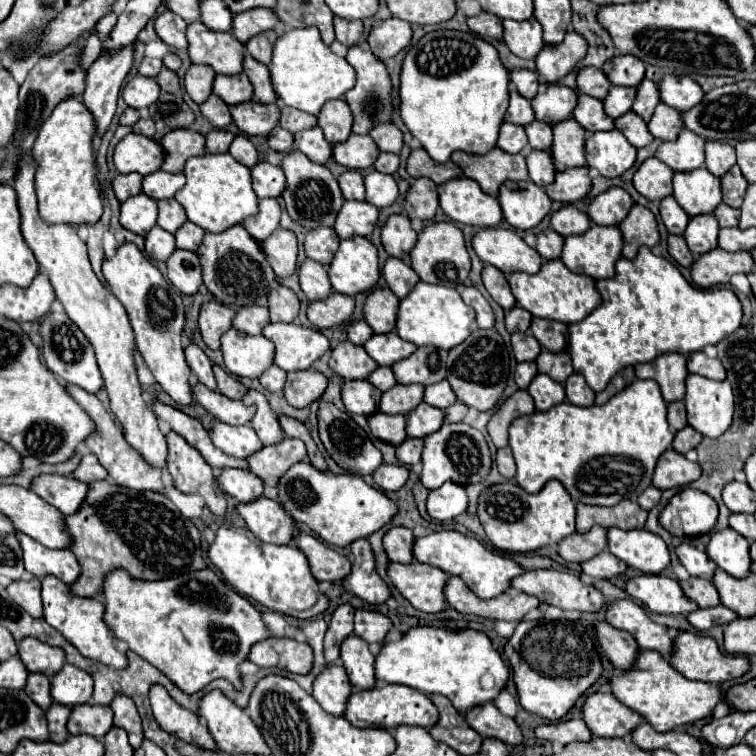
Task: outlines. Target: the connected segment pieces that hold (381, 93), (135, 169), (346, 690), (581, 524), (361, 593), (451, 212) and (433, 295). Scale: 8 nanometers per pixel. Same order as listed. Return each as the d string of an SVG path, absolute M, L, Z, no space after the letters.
M362 47L348 49L348 63L356 71L356 83L346 93L346 103L350 105L352 115L354 115L352 133L366 135L366 133L370 133L370 129L372 129L374 123L386 123L386 121L390 121L390 115L392 115L392 97L390 97L392 85L390 85L390 77L388 77L388 71L386 71L384 63L380 59L376 59L372 55L372 51L362 49Z
M136 133L126 135L114 149L114 165L118 173L148 175L160 169L164 151L158 141L140 137Z
M330 665L324 673L314 681L314 699L320 703L324 711L336 717L344 717L344 709L350 693L354 693L352 683L342 665Z
M620 501L614 507L590 507L584 503L576 505L576 531L586 533L592 525L620 527L620 529L640 529L646 523L646 511L638 503Z
M358 539L350 545L350 553L352 553L352 573L348 575L348 579L342 581L342 585L358 595L360 599L368 601L368 603L386 603L386 599L392 597L390 587L382 581L382 577L376 573L376 559L374 559L374 551L368 543L368 539Z
M456 177L438 187L442 211L456 223L476 227L496 227L502 221L502 209L496 197L486 195L474 179Z
M418 281L414 289L400 299L398 315L396 315L396 333L414 345L434 345L438 349L452 349L460 345L474 325L476 313L472 307L468 307L460 293L454 287L444 285L428 285Z

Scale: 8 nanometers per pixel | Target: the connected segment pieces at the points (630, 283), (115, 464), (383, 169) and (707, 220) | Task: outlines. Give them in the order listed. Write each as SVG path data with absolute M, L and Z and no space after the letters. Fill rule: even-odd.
M640 247L640 253L632 261L620 257L616 261L616 275L612 279L596 281L596 289L602 295L602 303L586 319L568 325L568 353L572 357L574 371L580 373L594 391L602 391L608 381L628 365L648 363L670 351L682 355L700 351L704 345L716 345L742 323L742 305L732 289L692 287L674 263L654 255L648 247Z
M66 385L68 393L78 401L78 405L82 409L86 409L86 413L92 417L92 421L96 423L96 431L90 433L90 437L84 441L86 447L98 457L100 465L108 471L110 479L120 485L120 487L128 487L128 489L138 489L138 491L156 491L156 493L164 493L164 483L162 483L162 469L160 467L152 467L144 461L144 457L124 439L122 429L114 423L114 419L110 417L110 413L102 407L102 403L98 401L96 395L78 389L76 385Z
M380 153L378 159L374 161L374 169L380 171L380 173L396 173L398 171L398 155L394 153Z
M696 215L690 217L688 227L684 231L684 239L694 255L702 255L714 247L718 247L718 221L714 215Z

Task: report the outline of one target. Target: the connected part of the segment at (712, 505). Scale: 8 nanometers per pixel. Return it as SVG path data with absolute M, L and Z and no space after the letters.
M692 487L676 491L676 495L662 509L660 525L676 537L696 537L712 531L718 519L718 505L704 491Z

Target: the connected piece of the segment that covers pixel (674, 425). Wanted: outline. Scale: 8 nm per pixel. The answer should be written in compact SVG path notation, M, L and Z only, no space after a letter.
M684 401L668 403L668 425L670 425L672 431L680 431L680 429L684 429L688 425Z

